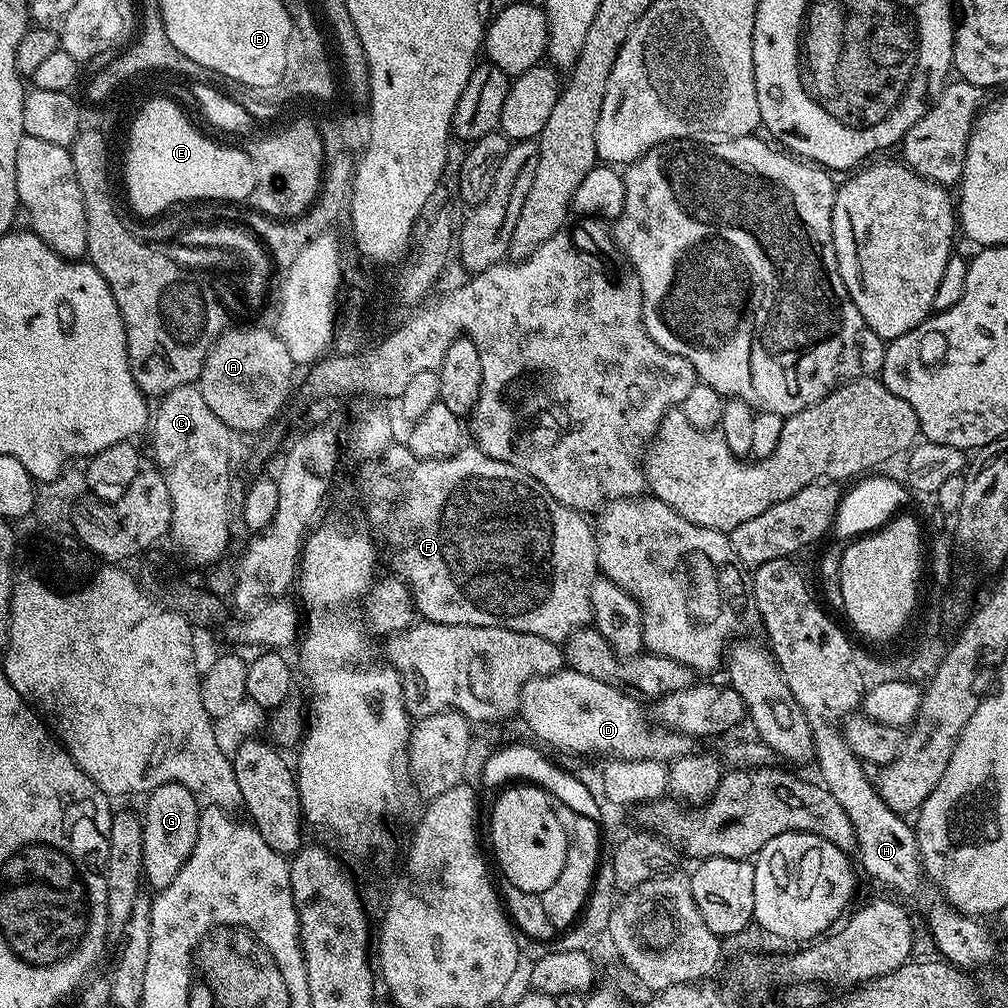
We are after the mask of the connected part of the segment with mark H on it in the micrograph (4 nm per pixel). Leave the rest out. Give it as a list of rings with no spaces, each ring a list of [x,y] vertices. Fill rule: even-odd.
[[[803,712],[812,732],[812,746],[815,763],[818,762],[819,781],[827,791],[837,799],[846,810],[854,826],[856,850],[860,852],[863,868],[878,882],[896,890],[904,896],[919,892],[923,875],[923,860],[920,857],[915,827],[901,813],[896,813],[886,806],[875,783],[870,782],[864,768],[839,728],[839,720],[822,719],[812,716],[812,712]],[[824,724],[824,728],[820,728]]]

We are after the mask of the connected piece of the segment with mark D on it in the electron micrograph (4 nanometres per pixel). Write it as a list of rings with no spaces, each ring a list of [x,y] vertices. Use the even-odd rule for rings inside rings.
[[[561,670],[526,682],[520,695],[519,715],[524,716],[529,730],[538,739],[553,744],[560,752],[573,752],[576,756],[673,762],[693,751],[689,737],[657,726],[651,719],[648,721],[640,704],[637,697],[606,682],[598,682],[598,678]]]

